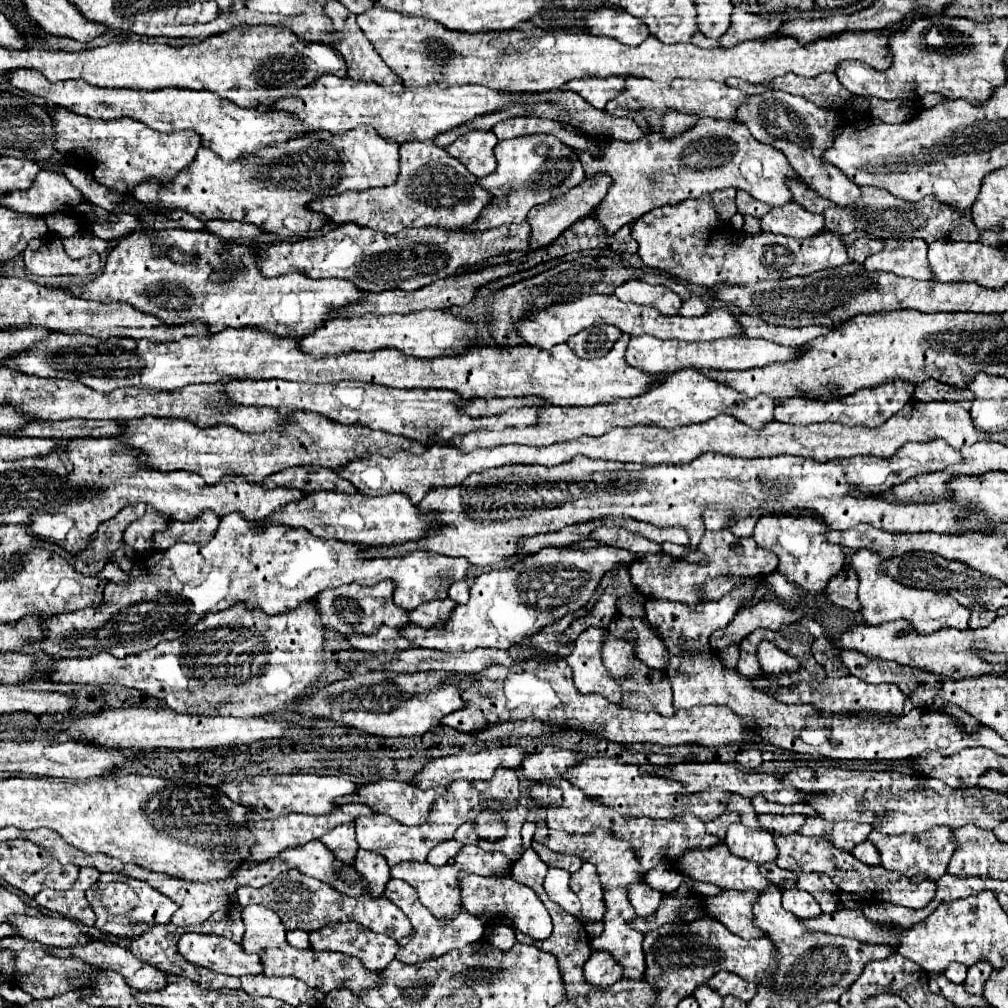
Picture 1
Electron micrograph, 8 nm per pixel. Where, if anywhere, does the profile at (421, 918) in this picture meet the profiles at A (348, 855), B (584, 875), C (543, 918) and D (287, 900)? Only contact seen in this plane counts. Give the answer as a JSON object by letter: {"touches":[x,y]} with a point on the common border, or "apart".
{"A":"apart","B":"apart","C":{"touches":[472,914]},"D":{"touches":[400,910]}}

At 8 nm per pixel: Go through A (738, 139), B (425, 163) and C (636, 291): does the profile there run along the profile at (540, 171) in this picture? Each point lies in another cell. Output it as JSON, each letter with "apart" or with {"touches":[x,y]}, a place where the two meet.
{"A":{"touches":[581,163]},"B":{"touches":[486,207]},"C":"apart"}

